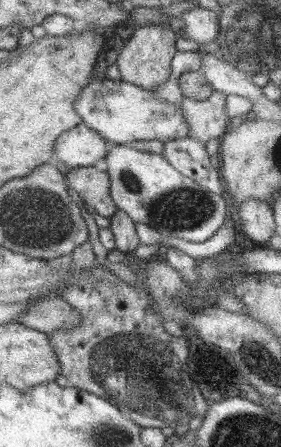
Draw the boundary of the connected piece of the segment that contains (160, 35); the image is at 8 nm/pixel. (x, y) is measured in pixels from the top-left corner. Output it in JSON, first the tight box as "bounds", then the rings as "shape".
{"bounds":[114,25,178,91],"shape":[[[143,25],[137,28],[124,44],[114,62],[120,79],[150,91],[163,85],[171,75],[170,62],[176,53],[175,42],[178,37],[169,27],[161,25]]]}

